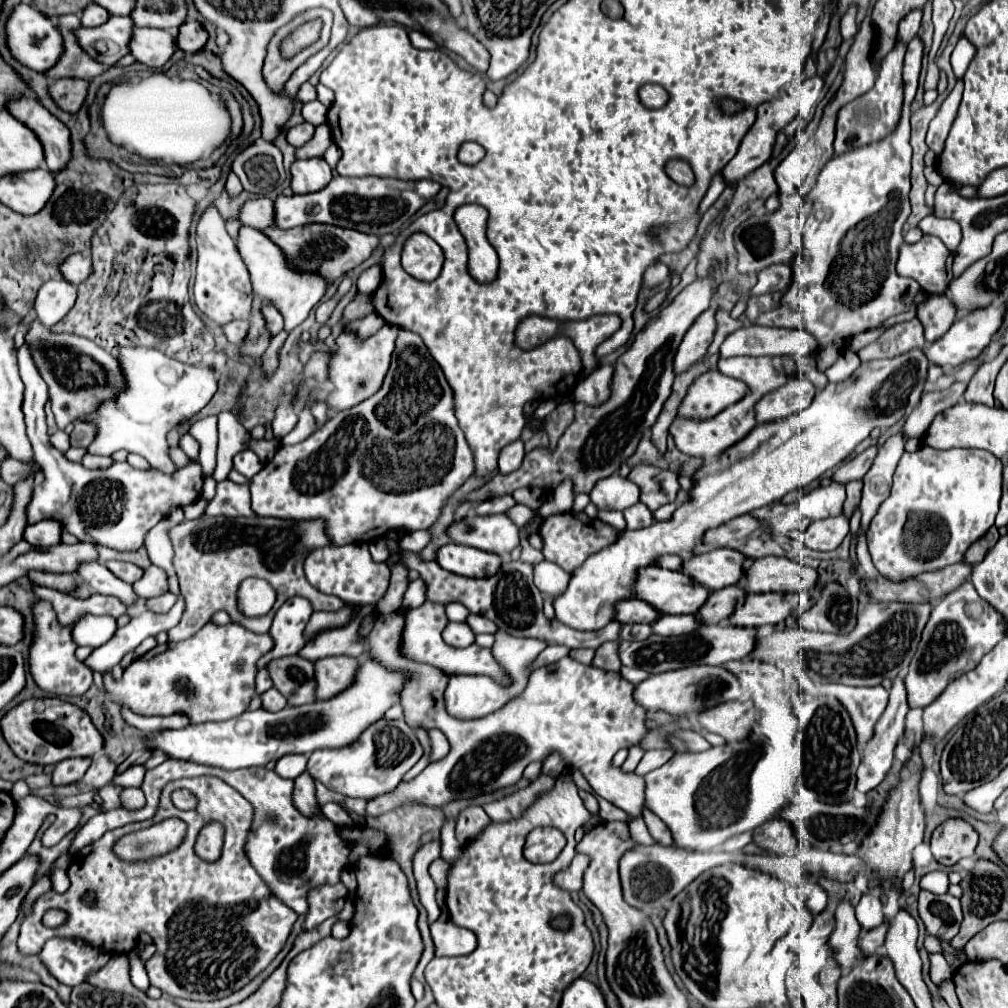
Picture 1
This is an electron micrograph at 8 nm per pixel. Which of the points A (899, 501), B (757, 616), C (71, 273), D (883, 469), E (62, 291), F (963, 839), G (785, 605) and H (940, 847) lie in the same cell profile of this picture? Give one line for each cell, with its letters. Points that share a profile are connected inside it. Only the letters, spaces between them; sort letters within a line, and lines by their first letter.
A
B G
C
D
E
F H

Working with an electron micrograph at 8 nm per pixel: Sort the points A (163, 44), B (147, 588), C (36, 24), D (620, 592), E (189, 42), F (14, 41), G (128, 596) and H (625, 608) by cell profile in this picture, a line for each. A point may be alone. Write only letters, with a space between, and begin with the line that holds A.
A
B
C F
D
E
G
H

